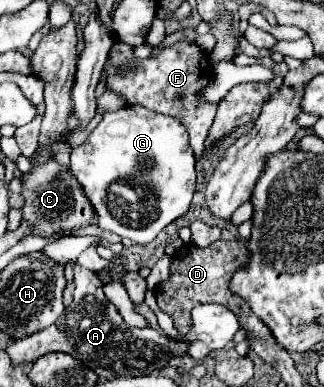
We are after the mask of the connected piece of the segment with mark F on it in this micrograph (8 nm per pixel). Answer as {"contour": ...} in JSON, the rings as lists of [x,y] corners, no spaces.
{"contour":[[[177,42],[173,46],[167,46],[163,48],[157,56],[149,56],[149,58],[135,58],[133,54],[133,48],[131,46],[125,46],[125,44],[115,44],[109,52],[109,58],[107,58],[107,72],[105,72],[105,90],[109,92],[117,92],[125,104],[141,104],[149,110],[157,110],[157,112],[163,112],[163,114],[169,114],[169,116],[175,116],[181,120],[181,124],[187,126],[187,132],[191,136],[191,146],[193,146],[193,152],[195,152],[195,160],[201,158],[203,154],[203,144],[205,144],[205,138],[209,134],[209,128],[215,120],[215,112],[217,112],[217,104],[201,104],[199,106],[199,100],[203,98],[203,92],[205,88],[209,86],[209,62],[205,58],[205,54],[197,48],[197,46],[189,46],[185,42]]]}

